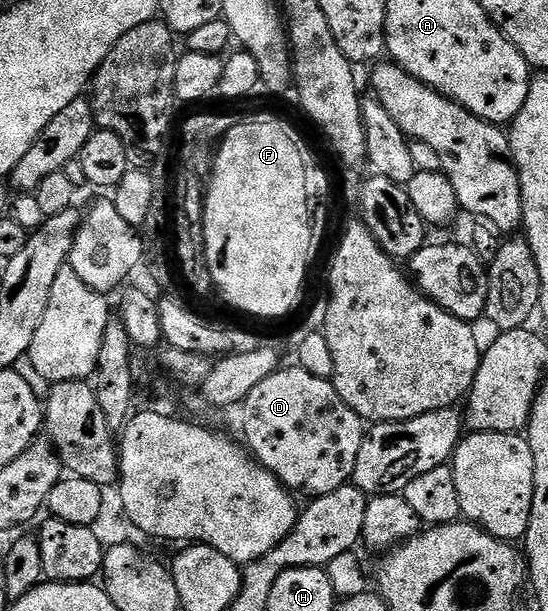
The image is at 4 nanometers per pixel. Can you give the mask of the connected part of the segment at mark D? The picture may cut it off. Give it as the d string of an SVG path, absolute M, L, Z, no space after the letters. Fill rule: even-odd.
M280 367L273 375L269 375L269 379L257 383L257 387L249 391L241 406L241 412L244 437L242 440L246 448L251 456L287 486L288 490L296 494L308 493L306 496L314 499L329 495L329 491L337 491L337 487L350 482L353 467L357 463L357 451L361 451L365 436L365 422L357 415L357 411L353 411L353 407L349 407L349 403L345 403L345 399L341 399L341 395L337 395L330 380L311 375L300 367Z

